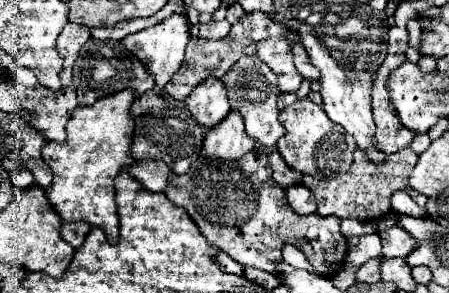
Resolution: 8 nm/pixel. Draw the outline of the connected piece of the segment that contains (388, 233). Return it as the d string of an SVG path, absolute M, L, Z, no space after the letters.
M398 225L382 229L378 235L382 239L382 257L406 257L408 251L416 247L416 239L412 239L412 235Z

